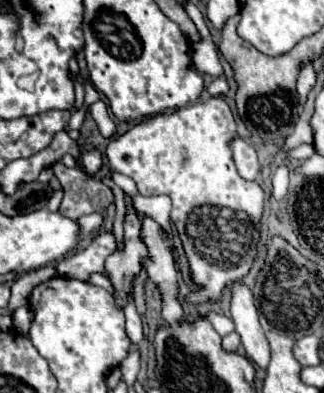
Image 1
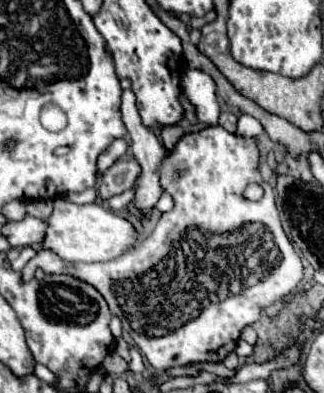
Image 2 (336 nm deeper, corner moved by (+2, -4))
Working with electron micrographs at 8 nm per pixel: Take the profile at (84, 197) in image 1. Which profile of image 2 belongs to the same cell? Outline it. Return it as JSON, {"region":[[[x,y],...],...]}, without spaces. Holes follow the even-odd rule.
{"region":[[[115,161],[105,173],[103,179],[99,179],[97,185],[97,193],[101,199],[111,199],[113,195],[119,195],[127,189],[131,189],[135,185],[135,179],[139,175],[141,167],[137,165],[137,161]]]}

